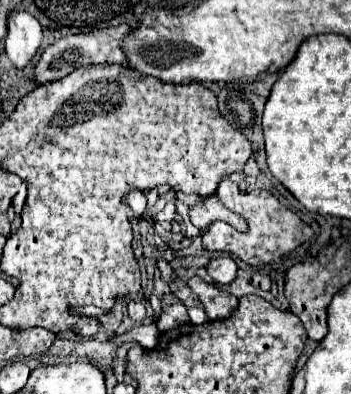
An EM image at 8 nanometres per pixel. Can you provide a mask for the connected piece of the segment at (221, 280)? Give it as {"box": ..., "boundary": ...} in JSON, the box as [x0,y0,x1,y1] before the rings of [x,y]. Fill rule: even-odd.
{"box":[207,256,237,284],"boundary":[[[221,256],[221,258],[213,258],[207,264],[207,274],[217,282],[217,284],[229,284],[233,282],[235,274],[237,274],[237,264],[233,262],[233,258],[229,256]]]}

